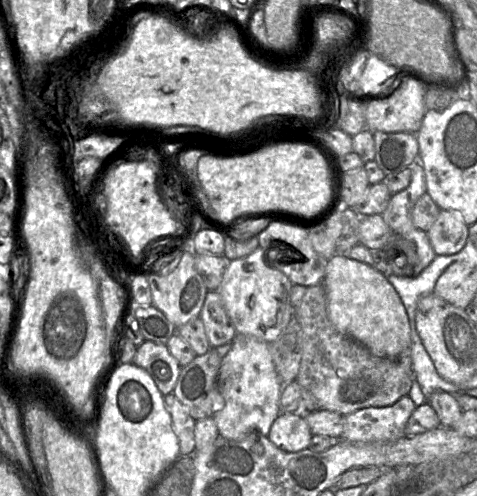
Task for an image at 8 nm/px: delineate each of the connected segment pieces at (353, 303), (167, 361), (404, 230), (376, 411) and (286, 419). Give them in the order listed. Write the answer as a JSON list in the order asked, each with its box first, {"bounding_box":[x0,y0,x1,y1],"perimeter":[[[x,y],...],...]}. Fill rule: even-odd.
[{"bounding_box":[321,255,410,359],"perimeter":[[[334,255],[328,260],[321,284],[326,294],[328,318],[338,332],[356,340],[375,356],[392,359],[410,356],[408,317],[387,276],[371,265]]]},{"bounding_box":[132,340,181,396],"perimeter":[[[144,340],[138,346],[132,363],[149,373],[164,396],[173,393],[181,366],[166,344]]]},{"bounding_box":[381,160,436,277],"perimeter":[[[419,160],[412,162],[411,181],[407,188],[393,194],[386,209],[381,214],[384,222],[392,230],[392,235],[384,249],[387,253],[389,273],[403,277],[418,276],[435,258],[436,254],[425,231],[417,229],[411,219],[411,211],[416,201],[427,192],[424,169]]]},{"bounding_box":[338,395,417,442],"perimeter":[[[404,395],[394,404],[386,407],[367,407],[344,416],[344,427],[338,439],[349,442],[387,442],[405,437],[405,426],[417,406],[413,400]]]},{"bounding_box":[267,413,312,453],"perimeter":[[[280,413],[267,435],[276,447],[290,453],[308,448],[312,436],[304,417],[297,413]]]}]

